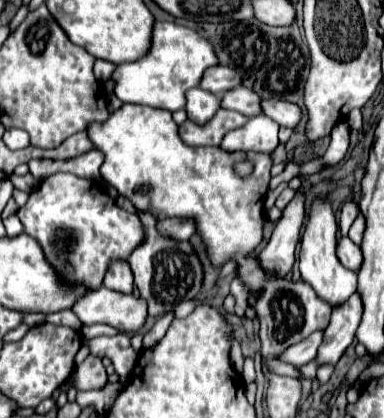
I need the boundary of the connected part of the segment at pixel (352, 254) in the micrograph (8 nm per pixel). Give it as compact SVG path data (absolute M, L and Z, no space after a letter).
M339 237L339 241L337 241L337 259L341 261L343 267L347 267L351 271L357 271L359 265L363 263L361 249L349 237Z

